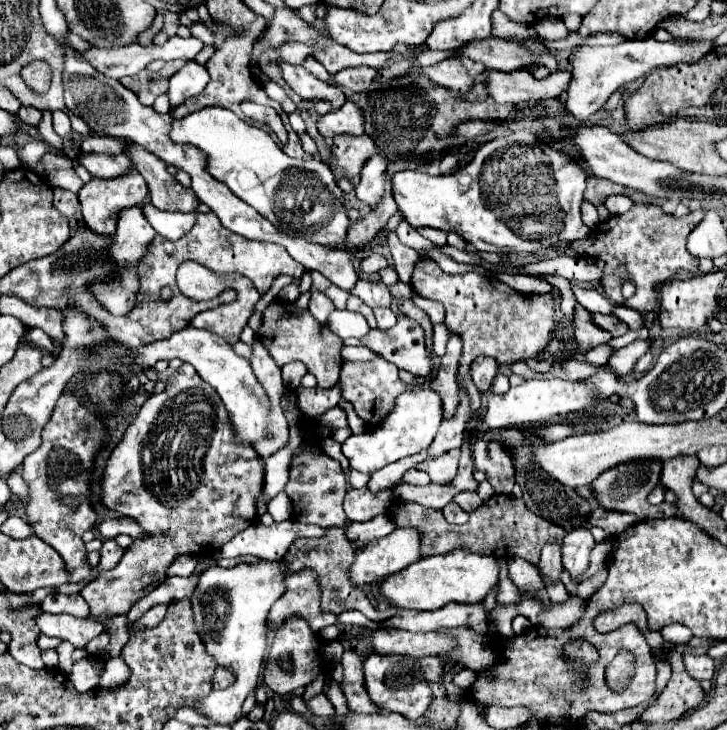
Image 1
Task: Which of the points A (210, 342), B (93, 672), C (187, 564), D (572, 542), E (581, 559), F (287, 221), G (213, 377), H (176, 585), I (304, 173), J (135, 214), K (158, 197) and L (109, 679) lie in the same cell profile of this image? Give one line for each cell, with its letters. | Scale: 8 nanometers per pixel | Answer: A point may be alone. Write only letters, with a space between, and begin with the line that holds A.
A G
B
C
D E
F I
H
J
K
L

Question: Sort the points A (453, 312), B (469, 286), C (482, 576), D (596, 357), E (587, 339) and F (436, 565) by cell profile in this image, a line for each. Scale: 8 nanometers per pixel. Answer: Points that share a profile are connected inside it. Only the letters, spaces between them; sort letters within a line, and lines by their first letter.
A B
C F
D
E

